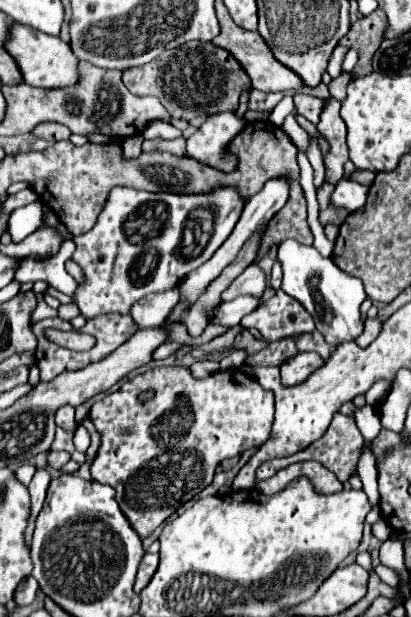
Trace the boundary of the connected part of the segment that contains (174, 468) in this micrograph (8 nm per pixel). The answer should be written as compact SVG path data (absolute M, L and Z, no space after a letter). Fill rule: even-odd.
M154 368L146 374L136 376L126 382L120 390L98 400L90 410L90 420L96 430L102 434L102 446L98 456L94 458L90 472L92 480L100 484L110 484L116 490L116 500L120 510L130 520L132 528L140 534L140 538L150 536L178 506L194 498L200 490L204 490L212 478L216 466L232 456L242 454L252 446L264 444L270 436L274 414L274 396L272 392L260 388L258 380L244 374L242 368L232 368L224 372L216 372L208 378L194 378L188 368ZM154 392L150 400L140 400L140 394ZM138 486L142 502L138 504Z

